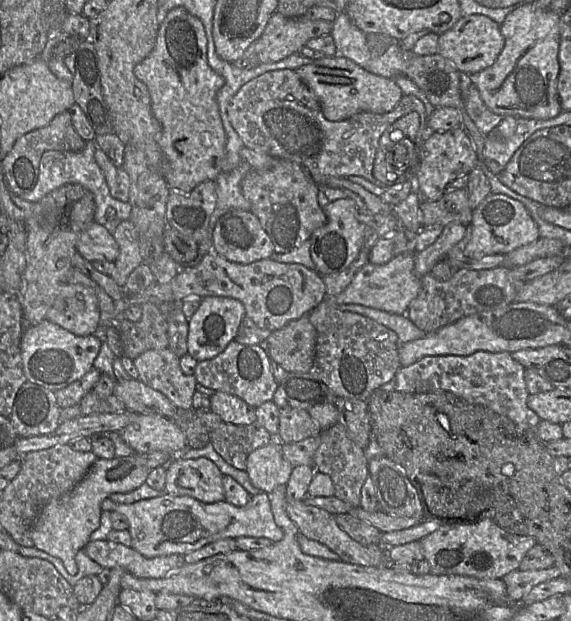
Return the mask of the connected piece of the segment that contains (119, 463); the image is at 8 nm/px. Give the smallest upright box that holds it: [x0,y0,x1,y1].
[31,454,150,575]

